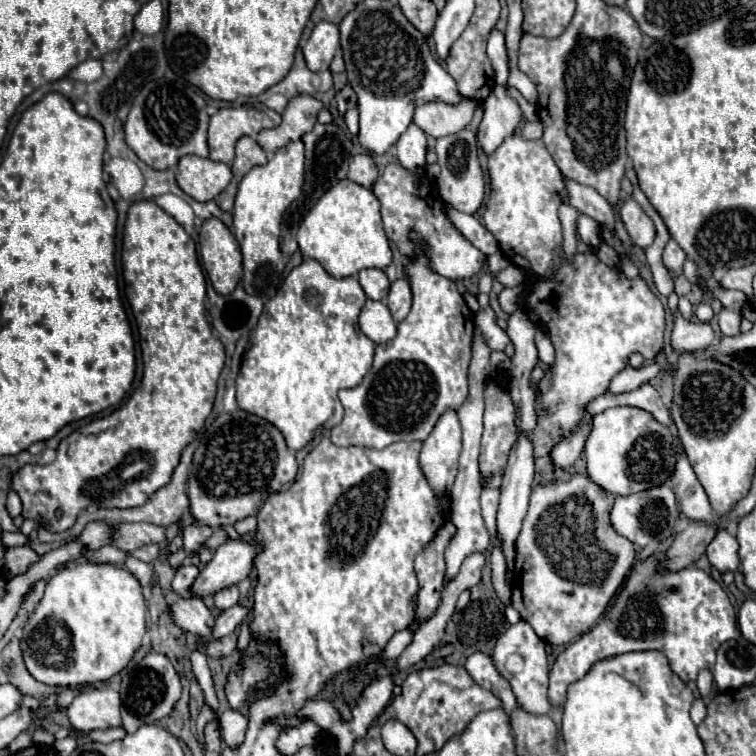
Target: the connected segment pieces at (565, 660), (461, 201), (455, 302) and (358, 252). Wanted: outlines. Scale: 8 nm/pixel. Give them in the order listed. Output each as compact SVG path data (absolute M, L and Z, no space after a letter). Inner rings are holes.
M657 556L637 562L631 570L623 590L609 608L607 618L597 622L579 640L571 642L555 660L549 672L549 700L563 704L567 686L591 668L593 662L635 650L661 650L671 670L683 680L695 680L699 670L715 664L715 652L721 642L737 636L737 616L725 590L697 566L679 572L657 572ZM635 632L635 636L625 634Z
M459 130L455 134L437 138L435 152L439 156L437 162L441 166L441 174L435 180L435 184L437 184L437 190L439 190L441 198L461 212L477 212L477 208L483 202L485 180L483 180L483 172L481 172L481 166L479 166L479 158L477 158L475 134L471 130Z
M409 232L409 240L415 244L413 256L407 258L407 264L403 266L403 272L411 284L413 292L413 306L409 316L399 324L397 336L387 342L379 344L375 348L375 360L363 382L355 388L341 390L339 400L345 408L345 416L341 424L337 424L331 430L331 442L337 446L365 446L365 448L385 448L393 442L413 442L413 440L425 440L429 432L435 428L437 420L447 410L459 410L467 396L469 396L469 362L471 362L471 344L473 344L473 332L465 328L465 322L469 320L469 326L473 326L473 312L465 304L463 296L459 294L457 286L439 276L429 264L429 246L417 236L417 232Z
M347 178L329 188L305 216L297 232L297 244L305 258L317 260L335 278L355 276L365 268L383 270L391 264L391 250L379 214L379 200L369 188Z

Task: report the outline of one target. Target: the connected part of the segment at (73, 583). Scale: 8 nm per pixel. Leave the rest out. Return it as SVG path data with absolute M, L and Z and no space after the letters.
M83 562L71 568L61 568L45 586L45 594L25 624L21 640L23 660L31 676L49 686L83 686L105 682L119 674L135 650L141 646L145 634L145 598L139 580L125 568L113 564Z

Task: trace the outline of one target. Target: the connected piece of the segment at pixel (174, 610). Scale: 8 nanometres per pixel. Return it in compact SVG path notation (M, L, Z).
M181 596L171 606L171 614L175 624L181 626L185 632L201 636L205 640L211 638L211 628L215 624L215 618L199 596Z

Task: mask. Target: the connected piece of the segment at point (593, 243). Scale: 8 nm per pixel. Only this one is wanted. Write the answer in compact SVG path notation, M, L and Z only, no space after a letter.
M581 214L581 216L577 218L577 234L579 234L579 238L581 238L589 248L593 248L593 250L601 244L599 224L597 224L593 218L585 216L585 214Z

